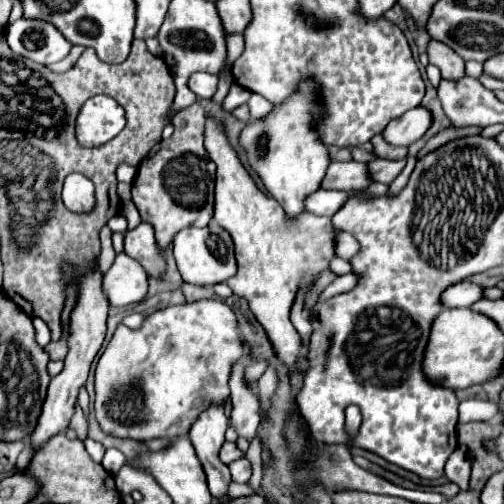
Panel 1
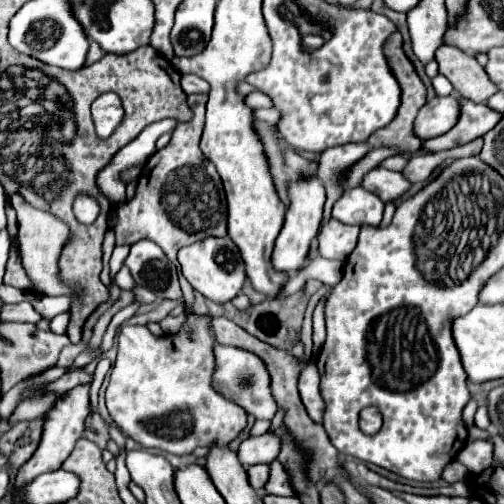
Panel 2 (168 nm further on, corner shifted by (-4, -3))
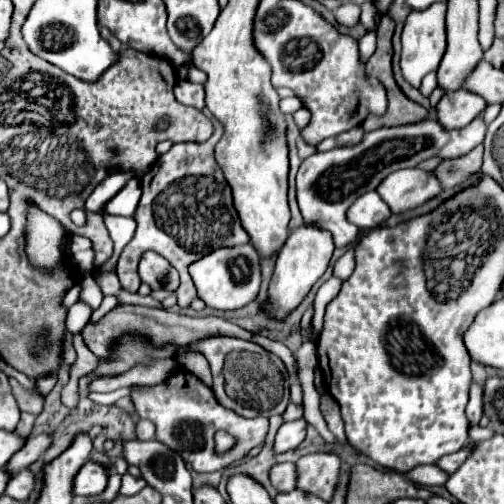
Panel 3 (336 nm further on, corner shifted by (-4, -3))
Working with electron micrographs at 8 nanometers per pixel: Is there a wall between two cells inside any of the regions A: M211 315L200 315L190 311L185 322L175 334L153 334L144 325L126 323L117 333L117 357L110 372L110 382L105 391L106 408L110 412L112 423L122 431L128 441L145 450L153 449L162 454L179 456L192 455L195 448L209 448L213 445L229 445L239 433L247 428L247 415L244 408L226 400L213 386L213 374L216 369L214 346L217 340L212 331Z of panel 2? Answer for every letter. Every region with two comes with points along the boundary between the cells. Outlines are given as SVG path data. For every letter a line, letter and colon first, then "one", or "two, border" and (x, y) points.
A: one

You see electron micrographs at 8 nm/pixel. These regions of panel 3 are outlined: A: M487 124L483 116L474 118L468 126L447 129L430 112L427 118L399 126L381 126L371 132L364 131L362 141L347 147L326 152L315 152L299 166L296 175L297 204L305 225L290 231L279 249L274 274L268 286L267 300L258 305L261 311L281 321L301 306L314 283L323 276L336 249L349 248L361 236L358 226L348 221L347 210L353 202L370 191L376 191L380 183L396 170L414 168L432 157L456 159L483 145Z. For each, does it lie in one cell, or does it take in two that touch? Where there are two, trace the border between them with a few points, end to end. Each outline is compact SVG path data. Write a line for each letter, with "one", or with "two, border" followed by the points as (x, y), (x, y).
A: two, border (306, 224), (325, 229), (329, 233), (335, 249)

